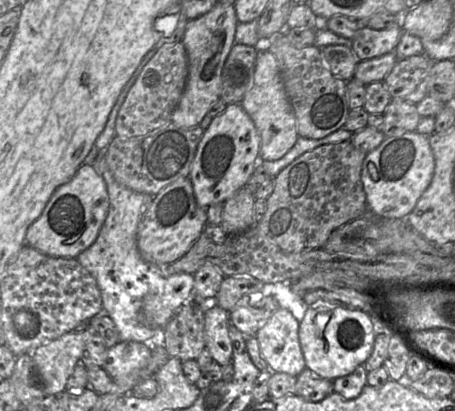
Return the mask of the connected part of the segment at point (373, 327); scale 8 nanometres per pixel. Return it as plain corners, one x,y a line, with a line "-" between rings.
309,306
299,323
299,342
306,368
318,376
333,381
352,373
358,366
364,365
372,353
378,327
381,323
376,315
343,306

